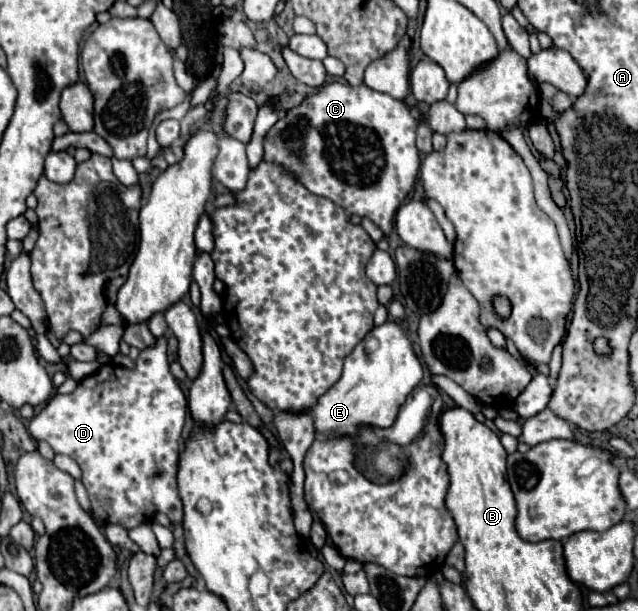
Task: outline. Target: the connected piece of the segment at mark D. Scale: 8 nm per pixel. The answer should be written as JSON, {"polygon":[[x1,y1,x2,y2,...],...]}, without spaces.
{"polygon":[[157,339,157,345,155,345,155,347,145,349,145,351,139,353,139,357,137,357,137,361,135,361,135,369,125,369,125,367,111,365,111,363,101,365,101,369,99,369,97,373,93,373,93,375,85,377,83,381,79,381,79,385,77,385,77,389,75,389,73,393,69,393,69,395,57,393,57,395,45,405,45,409,43,409,39,415,35,415,35,417,31,419,31,423,29,423,29,433,31,433,31,437,33,437,35,441,47,441,47,443,53,447,55,453,65,453,65,455,69,455,69,457,73,457,73,459,77,461,77,465,79,465,81,471,83,471,83,479,81,479,81,481,83,481,83,485,85,485,85,489,87,489,87,493,89,493,89,499,91,499,91,507,93,507,95,517,99,517,103,523,117,523,117,525,125,527,127,531,133,529,133,527,137,527,137,525,141,525,141,523,151,521,151,517,153,517,155,513,159,513,159,511,165,513,165,515,171,519,173,525,181,523,181,519,183,519,183,507,181,507,181,499,179,499,179,493,177,493,177,479,175,479,175,475,177,475,179,439,181,439,181,431,183,431,183,423,185,423,185,413,187,413,187,399,185,399,181,387,177,385,175,377,173,377,171,371,169,371,165,347,167,347,167,341,165,341,165,339]]}

